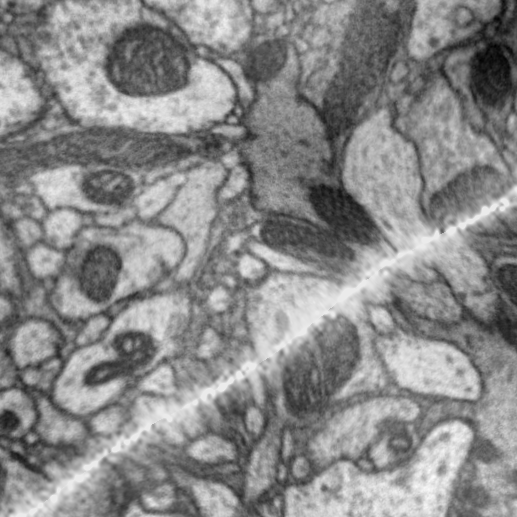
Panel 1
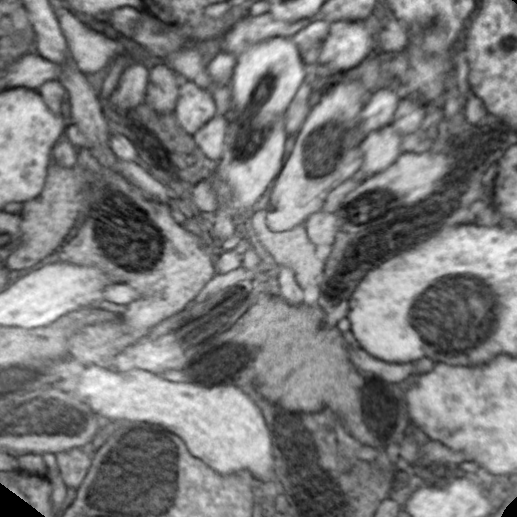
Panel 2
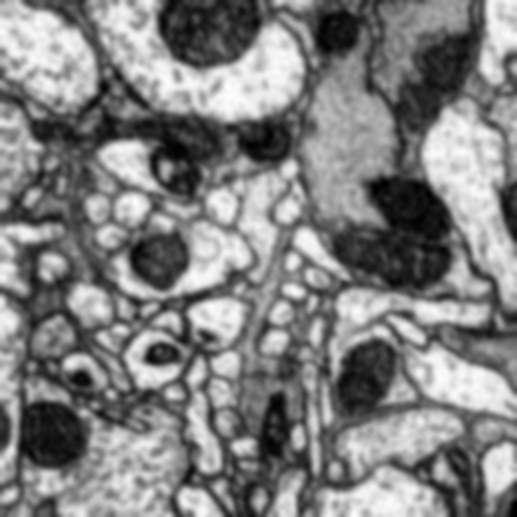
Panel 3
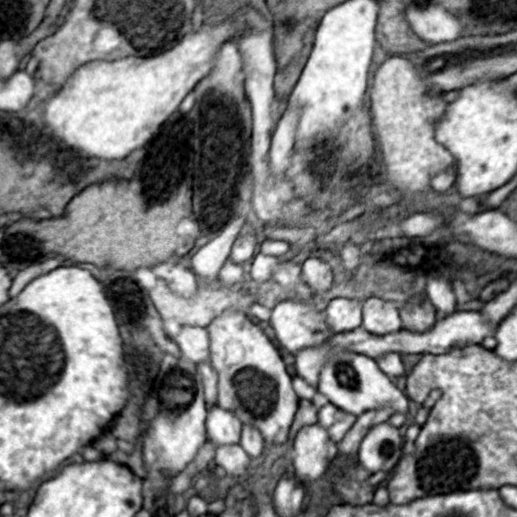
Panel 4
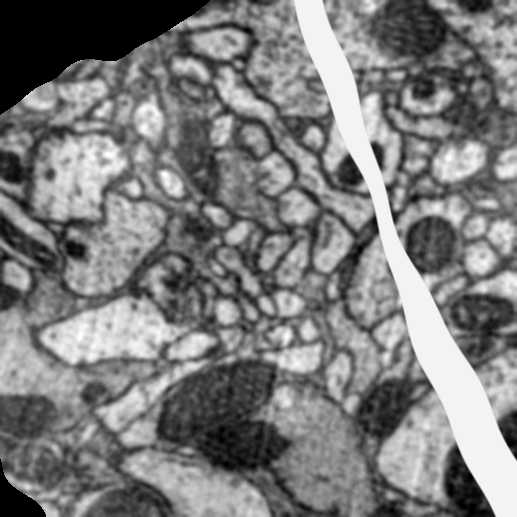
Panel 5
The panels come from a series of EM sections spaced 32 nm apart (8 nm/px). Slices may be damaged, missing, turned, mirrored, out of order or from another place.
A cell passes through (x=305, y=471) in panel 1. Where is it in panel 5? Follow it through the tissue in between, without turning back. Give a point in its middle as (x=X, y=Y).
(x=132, y=188)

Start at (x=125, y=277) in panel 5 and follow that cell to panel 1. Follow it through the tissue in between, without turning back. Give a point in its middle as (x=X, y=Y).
(x=354, y=431)

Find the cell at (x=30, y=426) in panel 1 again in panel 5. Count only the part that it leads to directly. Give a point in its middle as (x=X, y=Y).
(x=425, y=94)

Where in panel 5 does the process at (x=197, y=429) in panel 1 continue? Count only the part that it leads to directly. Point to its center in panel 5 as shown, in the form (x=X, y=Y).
(x=250, y=135)

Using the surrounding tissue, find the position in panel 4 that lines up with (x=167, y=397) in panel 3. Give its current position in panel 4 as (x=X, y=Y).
(x=396, y=368)

